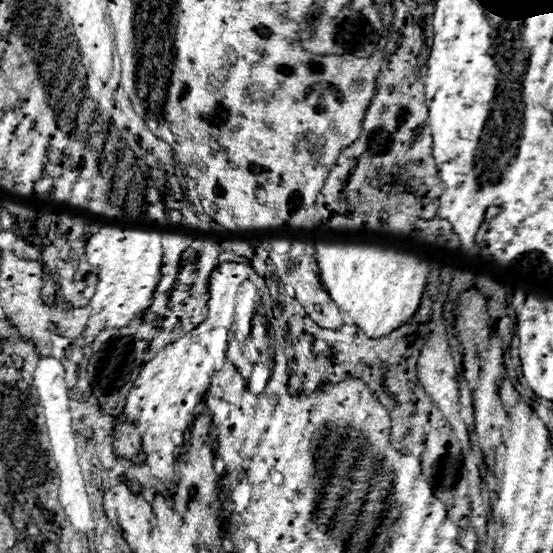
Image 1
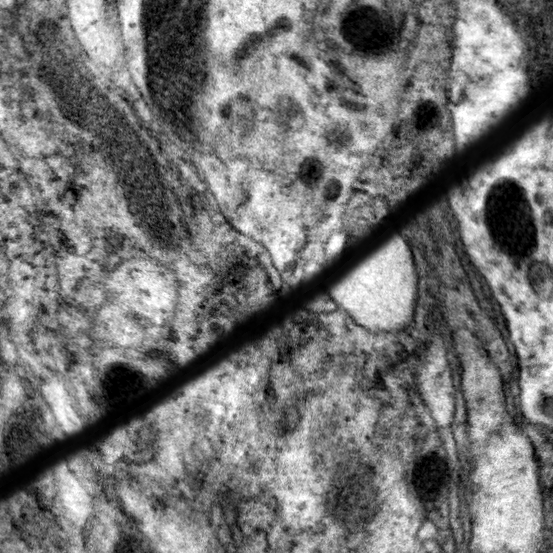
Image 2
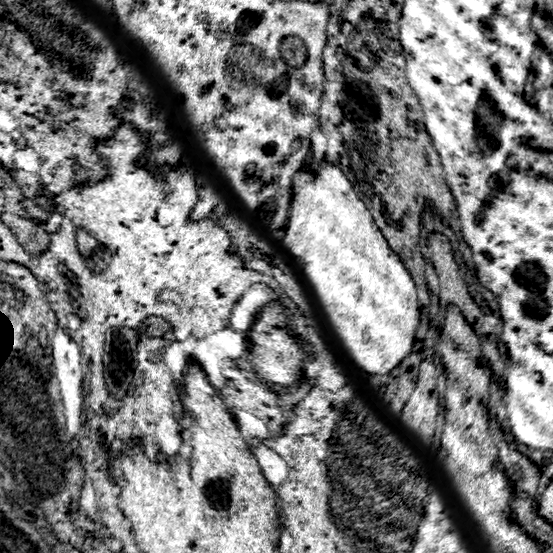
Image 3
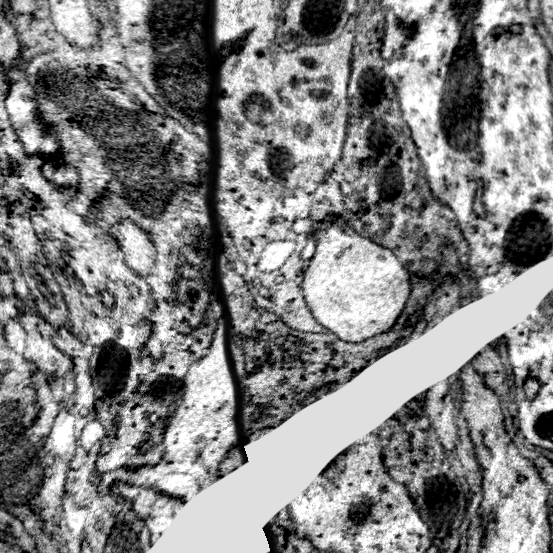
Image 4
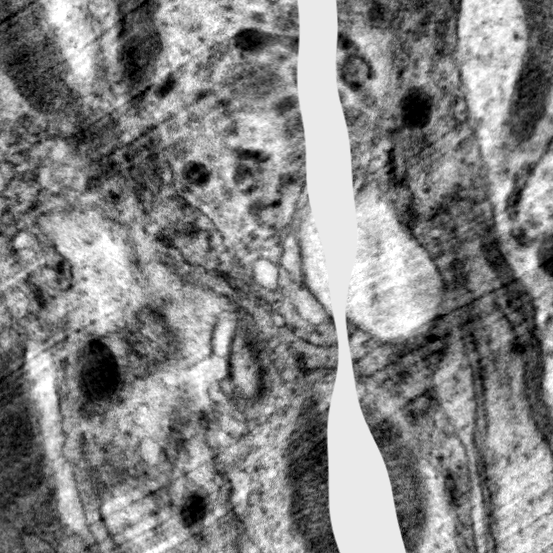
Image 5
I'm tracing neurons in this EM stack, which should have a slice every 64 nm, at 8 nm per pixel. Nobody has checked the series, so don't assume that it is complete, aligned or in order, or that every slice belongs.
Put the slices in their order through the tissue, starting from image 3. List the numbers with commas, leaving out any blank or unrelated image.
3, 5, 1, 2, 4

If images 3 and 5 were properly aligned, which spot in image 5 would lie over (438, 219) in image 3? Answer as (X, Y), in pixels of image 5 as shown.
(471, 206)

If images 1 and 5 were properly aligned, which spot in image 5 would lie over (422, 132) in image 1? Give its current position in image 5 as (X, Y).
(454, 97)

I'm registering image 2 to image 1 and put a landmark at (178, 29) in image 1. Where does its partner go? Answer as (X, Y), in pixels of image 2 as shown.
(201, 21)

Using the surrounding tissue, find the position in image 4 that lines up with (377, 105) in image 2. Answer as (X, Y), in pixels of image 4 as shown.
(329, 88)

